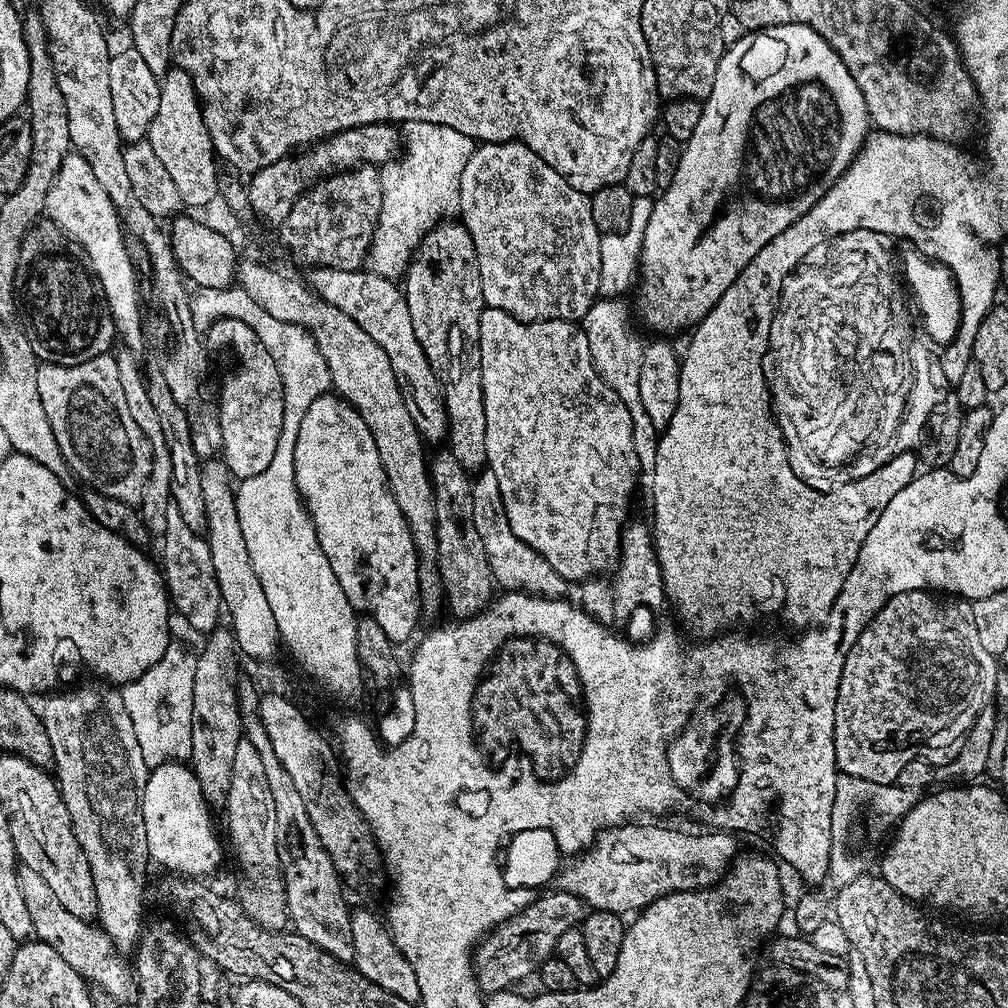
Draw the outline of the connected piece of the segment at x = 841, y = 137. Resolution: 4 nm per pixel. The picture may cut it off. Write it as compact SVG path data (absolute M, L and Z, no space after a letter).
M783 24L782 26L770 26L766 30L758 30L741 35L741 40L736 40L724 49L724 56L718 62L718 74L714 74L714 90L710 90L707 100L703 101L704 109L702 118L698 118L698 127L694 134L683 145L678 162L678 170L674 174L674 182L670 182L668 188L659 193L653 206L649 221L646 222L645 236L642 238L640 263L638 269L640 286L640 316L648 328L661 328L664 334L683 333L685 330L695 329L714 310L714 306L730 290L736 277L742 274L742 270L752 261L754 254L762 250L782 230L789 228L802 214L806 214L811 208L815 208L818 201L828 192L833 182L843 174L852 164L852 159L863 146L870 132L868 107L862 98L862 90L858 90L858 82L846 70L846 62L838 58L838 54L817 32L810 30L805 24Z

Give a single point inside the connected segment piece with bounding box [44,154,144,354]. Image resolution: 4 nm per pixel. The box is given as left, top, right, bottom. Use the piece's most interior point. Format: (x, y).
(75, 202)

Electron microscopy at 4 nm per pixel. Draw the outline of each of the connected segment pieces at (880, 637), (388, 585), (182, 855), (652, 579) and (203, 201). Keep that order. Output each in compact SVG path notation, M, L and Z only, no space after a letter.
M931 591L903 592L882 610L869 624L858 634L858 642L850 646L850 654L846 654L846 662L842 666L842 678L838 682L838 698L834 706L834 754L836 755L836 766L845 776L862 778L866 782L878 782L879 784L895 784L898 774L902 774L902 766L910 761L920 758L932 758L935 752L944 752L947 748L955 749L968 735L970 726L978 718L983 708L993 703L992 695L996 692L996 664L997 657L986 654L982 642L978 638L978 630L974 630L974 614L972 605L963 598L949 598L944 594L933 594Z
M325 394L314 402L310 402L310 410L306 410L306 418L302 418L302 426L298 426L298 438L294 446L294 478L296 488L300 491L300 499L308 509L308 516L312 520L316 537L322 546L322 554L326 554L326 558L334 570L334 578L338 578L338 586L342 586L342 594L346 594L346 598L357 613L372 616L374 622L378 622L378 626L382 626L382 630L386 630L386 638L390 638L393 645L400 646L403 640L411 638L412 631L416 628L416 622L422 618L418 582L420 557L415 550L406 518L388 485L382 458L378 458L378 446L374 446L374 434L370 434L370 426L366 426L366 422L362 422L362 418L353 404L336 394Z
M184 762L160 764L148 773L148 781L144 787L144 821L146 822L146 842L148 854L153 861L165 864L165 869L189 878L208 878L208 875L220 864L220 840L212 829L210 805L204 799L198 786L198 778L191 767Z
M636 518L629 519L624 525L624 533L620 539L620 560L614 570L612 579L612 594L614 614L612 620L624 626L623 635L633 643L645 643L655 635L656 612L664 603L664 582L661 578L661 568L657 561L655 541L652 539L652 529Z
M169 67L163 73L160 80L160 97L158 98L158 114L154 114L154 122L150 122L148 127L147 140L150 146L154 146L154 152L162 161L162 166L170 173L170 178L174 181L174 186L178 186L181 205L192 208L204 208L216 196L216 187L220 180L216 177L216 164L218 157L212 147L212 138L206 128L204 121L204 109L200 103L200 98L196 94L196 87L192 85L192 79L182 68Z

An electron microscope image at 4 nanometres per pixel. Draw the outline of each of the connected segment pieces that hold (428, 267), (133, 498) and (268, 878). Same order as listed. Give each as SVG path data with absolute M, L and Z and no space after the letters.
M441 222L424 235L403 277L402 291L406 298L406 306L410 310L410 322L414 322L414 334L418 334L418 342L434 374L440 379L440 389L444 395L448 415L447 451L451 452L454 458L458 458L458 466L465 468L468 473L479 473L488 462L486 410L480 369L480 313L484 311L486 305L482 298L474 242L463 222Z
M115 355L95 356L81 364L41 363L38 398L42 398L42 410L50 418L50 430L58 438L58 446L73 477L89 489L139 506L142 486L150 478L152 451L126 407Z
M243 738L238 742L234 754L234 763L230 770L230 790L222 811L228 815L228 840L232 843L232 852L236 855L237 862L240 863L240 872L244 875L240 880L238 893L244 913L258 926L272 932L285 931L290 921L276 845L274 798L270 795L270 785L266 783L266 770L262 767L258 750L254 750L253 743Z

